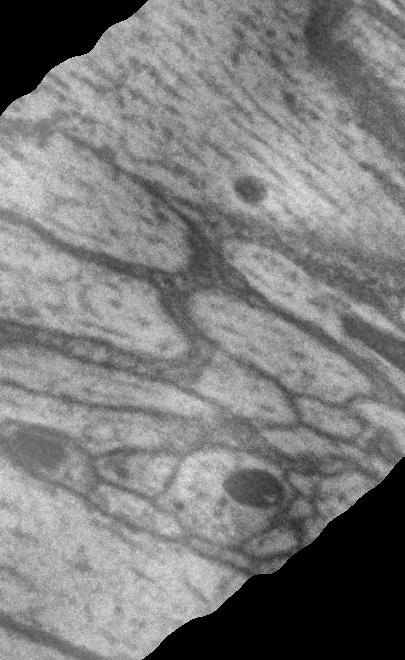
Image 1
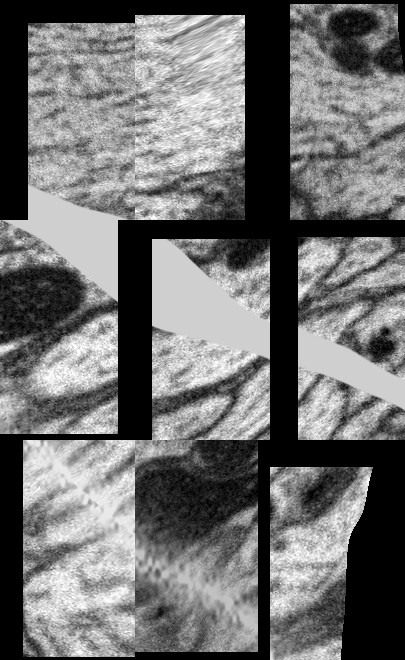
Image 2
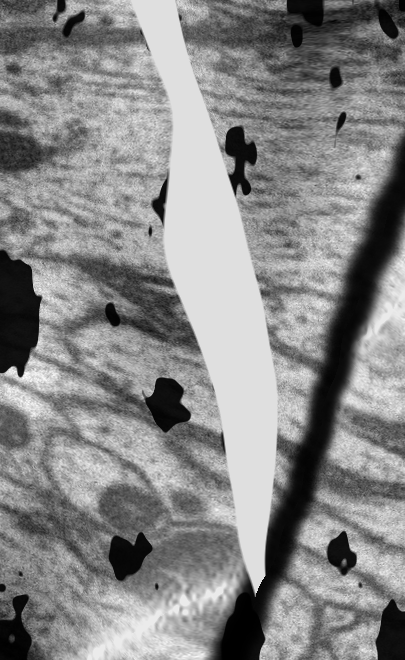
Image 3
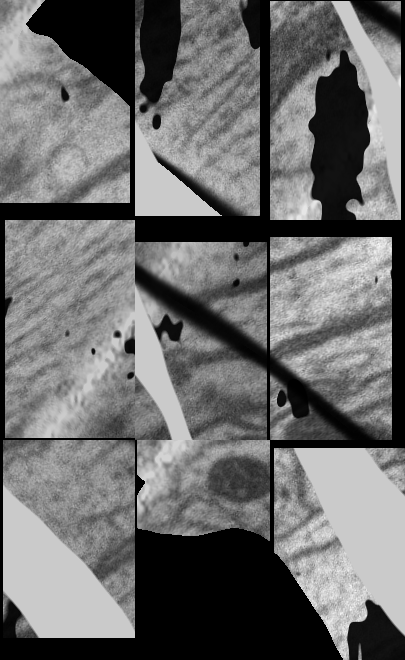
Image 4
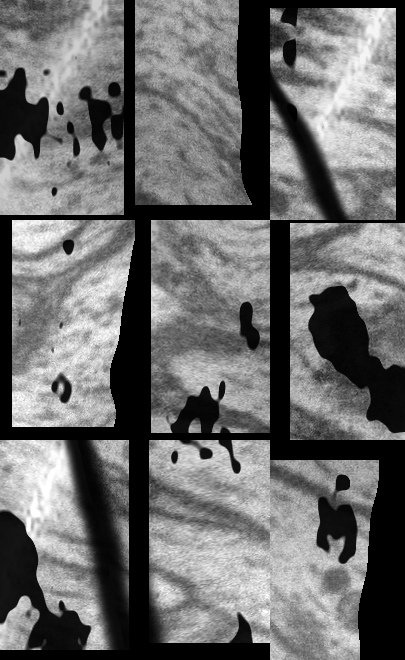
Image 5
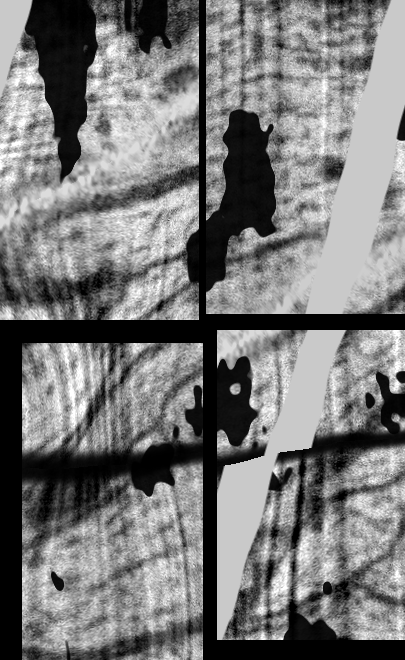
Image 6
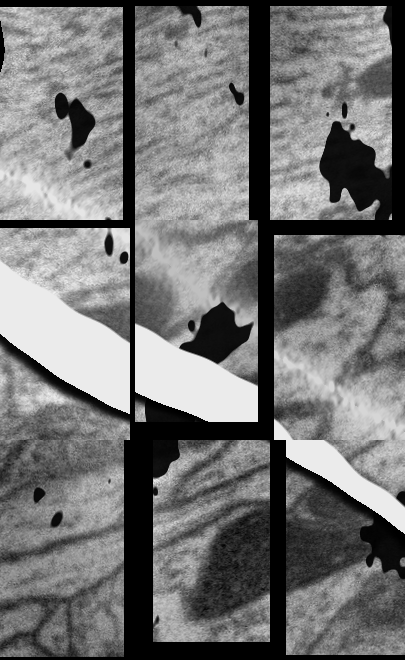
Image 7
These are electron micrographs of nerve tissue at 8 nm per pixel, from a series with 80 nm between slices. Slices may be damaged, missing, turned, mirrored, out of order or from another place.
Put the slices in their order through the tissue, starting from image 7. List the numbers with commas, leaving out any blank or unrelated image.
7, 2, 3, 4, 6, 1, 5

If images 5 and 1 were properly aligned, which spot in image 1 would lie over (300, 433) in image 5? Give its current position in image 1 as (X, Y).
(385, 304)

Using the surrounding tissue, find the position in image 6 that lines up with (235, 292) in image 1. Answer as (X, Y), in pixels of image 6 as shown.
(27, 233)

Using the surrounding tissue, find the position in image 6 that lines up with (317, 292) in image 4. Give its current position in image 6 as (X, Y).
(354, 371)

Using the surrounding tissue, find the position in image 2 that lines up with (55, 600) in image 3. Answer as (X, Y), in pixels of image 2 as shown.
(297, 572)

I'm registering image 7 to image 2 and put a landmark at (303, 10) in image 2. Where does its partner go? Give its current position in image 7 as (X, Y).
(324, 73)

